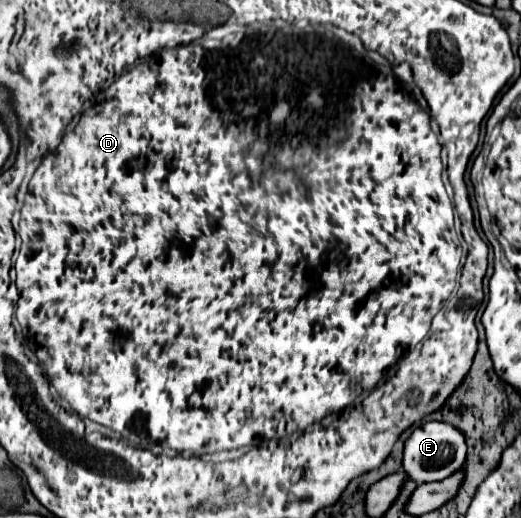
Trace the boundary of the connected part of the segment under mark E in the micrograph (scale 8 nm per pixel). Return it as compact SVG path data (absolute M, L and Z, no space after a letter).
M429 421L429 423L413 429L413 433L405 439L401 471L417 485L443 481L445 477L457 473L463 467L465 451L467 451L467 445L465 445L465 439L459 429L455 429L453 425L443 423L443 421Z

